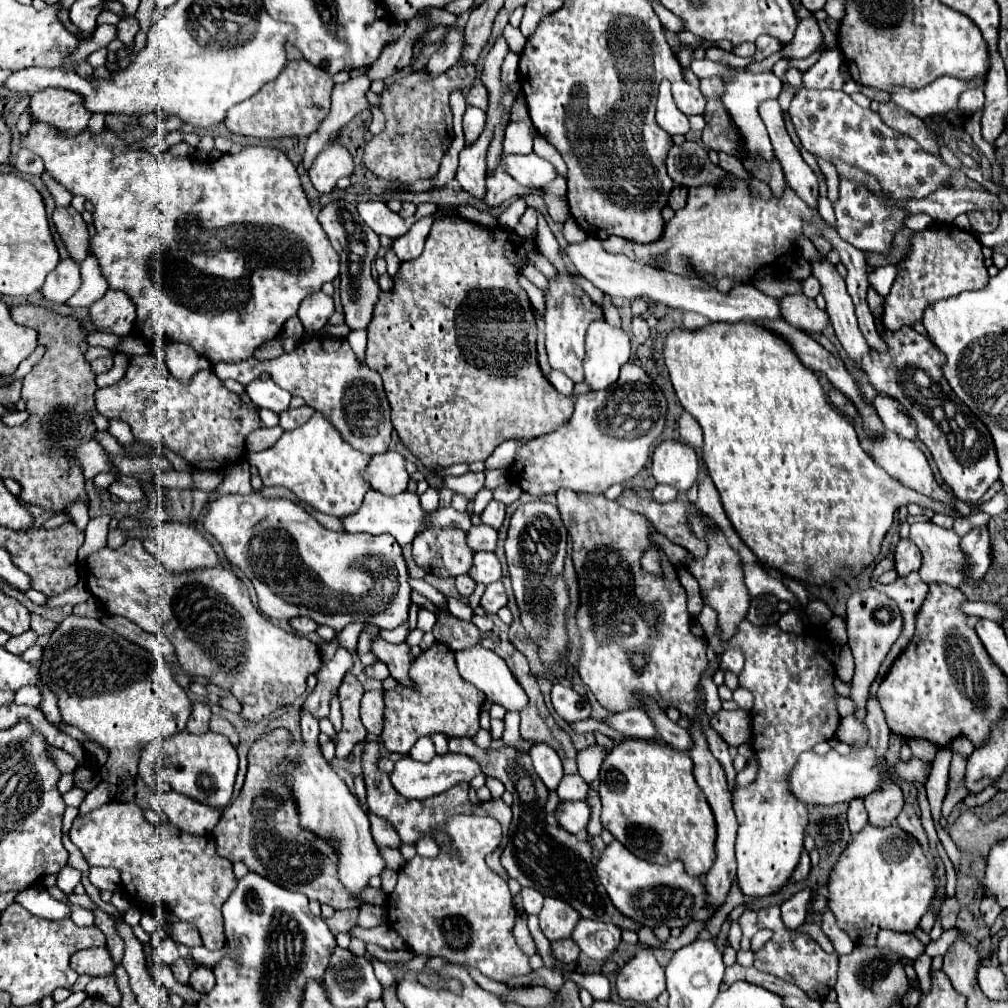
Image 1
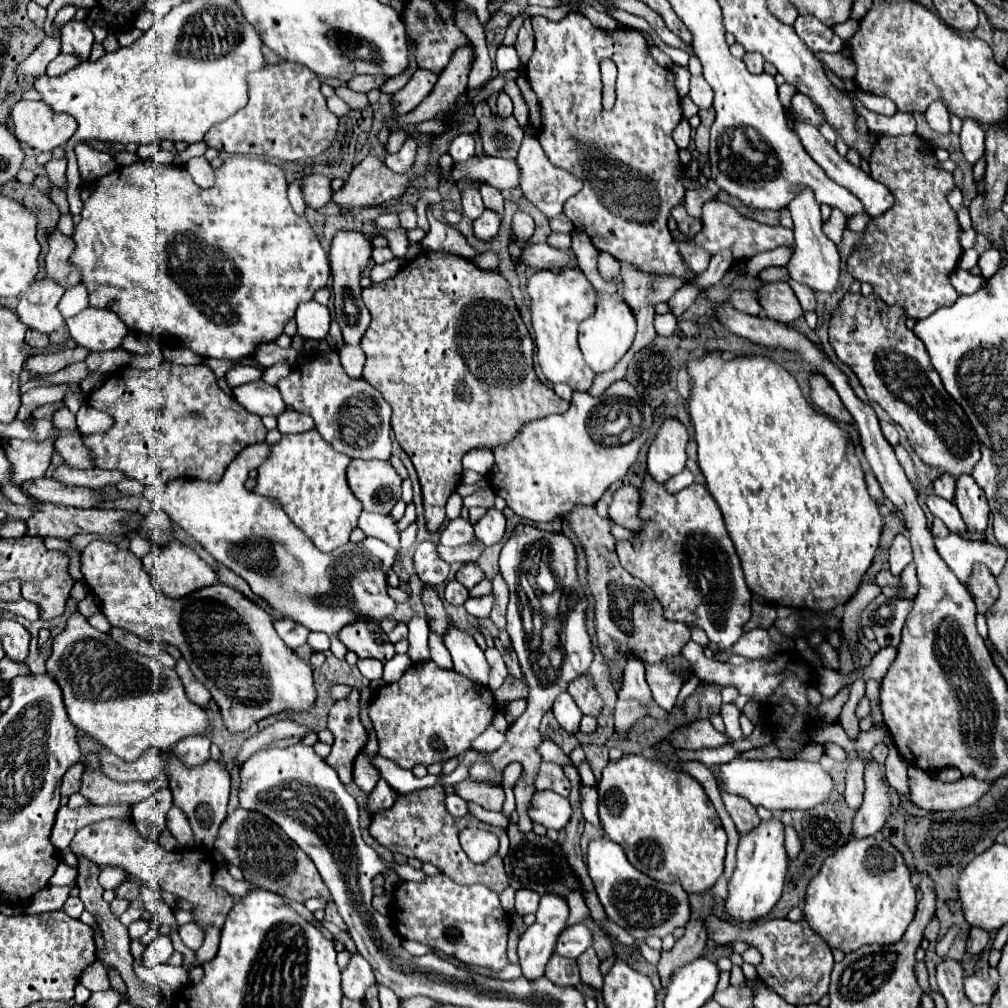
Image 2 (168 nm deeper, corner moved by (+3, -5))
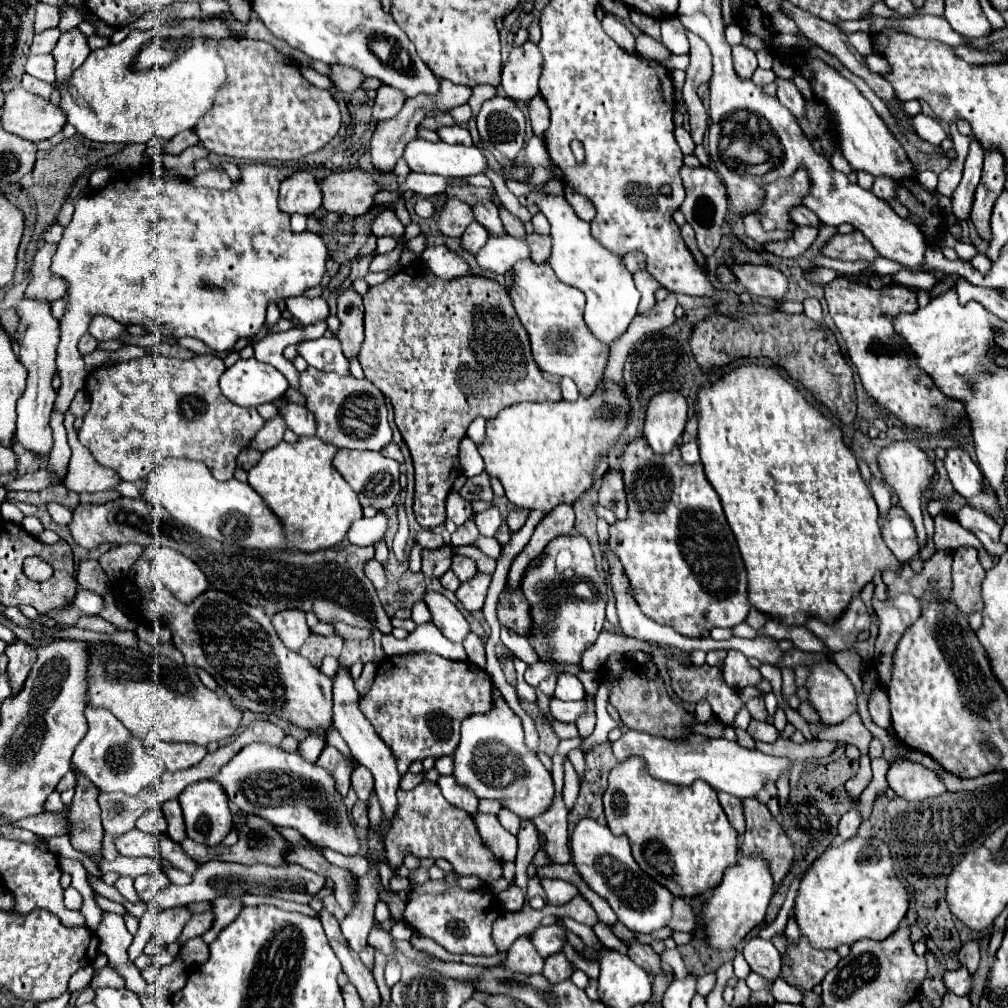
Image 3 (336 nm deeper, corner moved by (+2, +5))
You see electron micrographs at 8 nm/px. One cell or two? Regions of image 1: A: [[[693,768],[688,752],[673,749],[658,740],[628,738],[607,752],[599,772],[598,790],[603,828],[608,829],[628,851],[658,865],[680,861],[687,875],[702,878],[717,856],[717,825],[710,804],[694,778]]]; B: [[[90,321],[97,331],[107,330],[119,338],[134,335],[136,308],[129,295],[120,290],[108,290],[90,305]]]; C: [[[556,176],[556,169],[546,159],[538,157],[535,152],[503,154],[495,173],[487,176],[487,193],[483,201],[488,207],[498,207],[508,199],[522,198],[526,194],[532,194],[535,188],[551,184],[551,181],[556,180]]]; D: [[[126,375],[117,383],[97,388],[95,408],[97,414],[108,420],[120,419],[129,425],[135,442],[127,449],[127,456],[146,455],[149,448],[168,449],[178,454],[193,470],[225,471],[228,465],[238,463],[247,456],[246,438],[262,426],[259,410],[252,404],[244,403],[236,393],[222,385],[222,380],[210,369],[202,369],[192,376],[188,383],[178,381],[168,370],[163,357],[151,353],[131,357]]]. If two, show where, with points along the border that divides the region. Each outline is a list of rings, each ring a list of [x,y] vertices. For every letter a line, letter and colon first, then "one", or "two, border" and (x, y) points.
A: one
B: one
C: two, border (502, 159), (504, 170), (518, 183), (534, 188)
D: one

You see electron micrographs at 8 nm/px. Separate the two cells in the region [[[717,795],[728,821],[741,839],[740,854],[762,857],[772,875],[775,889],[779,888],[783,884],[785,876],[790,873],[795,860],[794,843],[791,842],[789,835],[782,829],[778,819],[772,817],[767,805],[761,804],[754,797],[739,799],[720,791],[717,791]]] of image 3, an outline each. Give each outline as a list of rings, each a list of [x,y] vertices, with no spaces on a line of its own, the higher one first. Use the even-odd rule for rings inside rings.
[[[717,791],[717,795],[728,821],[737,831],[740,839],[745,833],[745,816],[743,809],[743,799],[728,794],[726,792]]]
[[[750,797],[743,799],[743,809],[745,833],[743,833],[740,842],[740,854],[762,857],[766,861],[775,889],[777,889],[783,884],[785,876],[790,873],[792,863],[794,863],[794,843],[782,829],[778,819],[772,817],[767,805],[761,804],[754,797]]]

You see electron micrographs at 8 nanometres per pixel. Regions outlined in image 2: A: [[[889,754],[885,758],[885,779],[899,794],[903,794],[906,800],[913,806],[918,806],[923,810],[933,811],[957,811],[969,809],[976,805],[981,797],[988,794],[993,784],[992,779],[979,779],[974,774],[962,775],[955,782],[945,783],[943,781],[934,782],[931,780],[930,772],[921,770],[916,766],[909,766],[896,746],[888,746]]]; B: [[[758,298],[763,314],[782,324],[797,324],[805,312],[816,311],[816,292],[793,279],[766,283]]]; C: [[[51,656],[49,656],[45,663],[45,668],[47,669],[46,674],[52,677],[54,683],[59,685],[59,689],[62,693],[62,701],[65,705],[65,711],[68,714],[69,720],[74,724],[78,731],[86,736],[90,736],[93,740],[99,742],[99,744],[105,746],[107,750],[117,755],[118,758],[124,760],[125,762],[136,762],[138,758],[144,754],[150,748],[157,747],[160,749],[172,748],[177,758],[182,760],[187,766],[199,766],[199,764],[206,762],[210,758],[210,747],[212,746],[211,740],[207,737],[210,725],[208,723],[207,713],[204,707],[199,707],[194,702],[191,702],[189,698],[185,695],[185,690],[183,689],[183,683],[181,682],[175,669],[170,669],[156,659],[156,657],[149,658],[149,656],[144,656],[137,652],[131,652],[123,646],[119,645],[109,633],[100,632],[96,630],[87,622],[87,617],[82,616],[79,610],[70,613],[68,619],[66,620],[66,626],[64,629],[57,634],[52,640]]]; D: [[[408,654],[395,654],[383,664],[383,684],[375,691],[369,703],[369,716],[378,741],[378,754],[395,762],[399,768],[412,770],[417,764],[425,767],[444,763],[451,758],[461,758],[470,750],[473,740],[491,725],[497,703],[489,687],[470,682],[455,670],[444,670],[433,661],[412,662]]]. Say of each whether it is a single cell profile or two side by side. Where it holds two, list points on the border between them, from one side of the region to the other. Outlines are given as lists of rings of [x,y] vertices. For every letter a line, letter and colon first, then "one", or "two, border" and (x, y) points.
A: two, border (908, 765), (907, 783), (909, 797), (914, 805)
B: two, border (788, 282), (788, 285), (805, 311)
C: two, border (206, 735), (204, 733), (187, 734), (171, 747)
D: two, border (413, 662), (398, 679), (386, 684)

